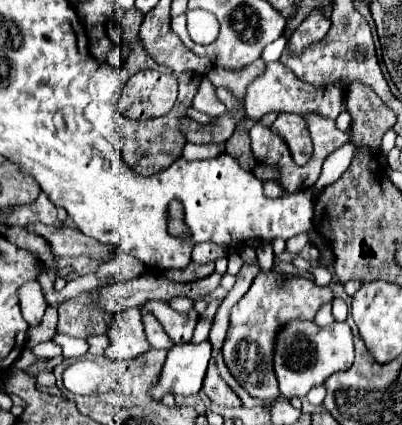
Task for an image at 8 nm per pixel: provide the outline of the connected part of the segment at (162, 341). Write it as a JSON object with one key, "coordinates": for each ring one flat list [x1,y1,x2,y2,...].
{"coordinates":[[141,310,141,316,143,316,143,326,145,326,145,336,149,340,149,344,153,348,163,348,163,350,169,350,173,344,169,344,169,336,165,336,165,330,161,330,161,324,157,322,157,318,147,312,147,310]]}

